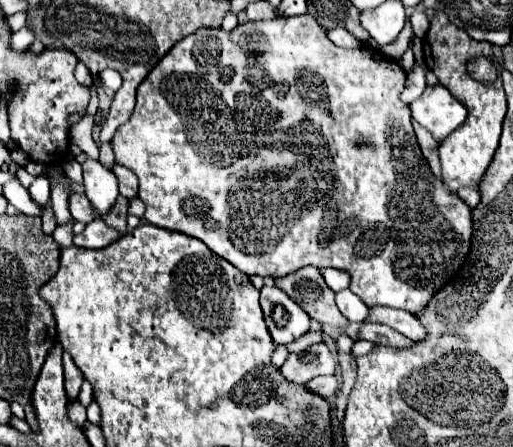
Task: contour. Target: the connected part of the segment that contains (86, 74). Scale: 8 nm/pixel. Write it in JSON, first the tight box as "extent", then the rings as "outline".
{"extent":[74,62,92,87],"outline":[[[82,62],[77,64],[74,75],[80,84],[88,87],[92,85],[92,74]]]}

